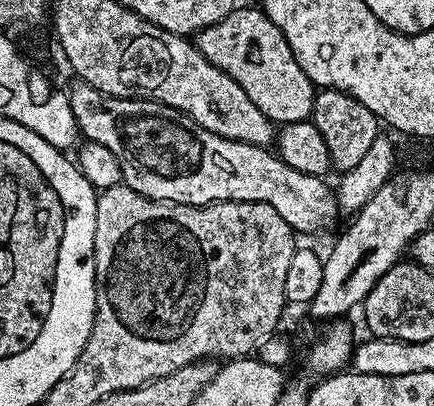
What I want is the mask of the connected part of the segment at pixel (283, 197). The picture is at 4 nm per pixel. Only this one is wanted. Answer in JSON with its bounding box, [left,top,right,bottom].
[69,84,341,235]

